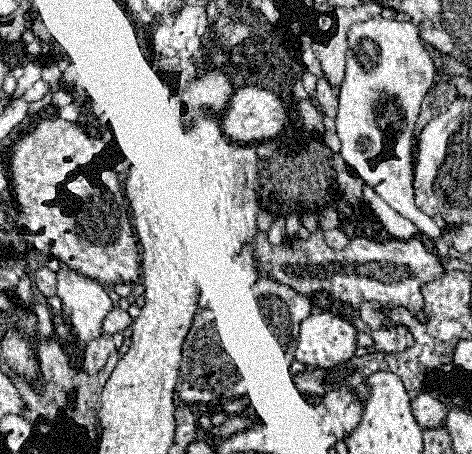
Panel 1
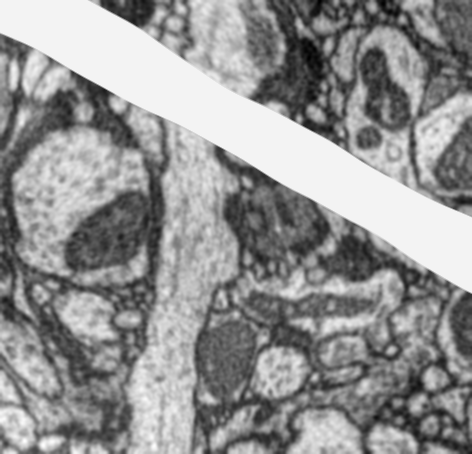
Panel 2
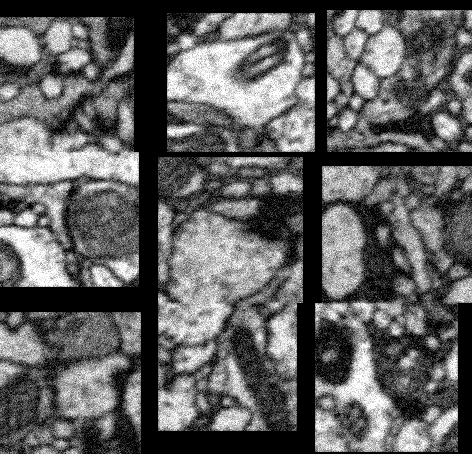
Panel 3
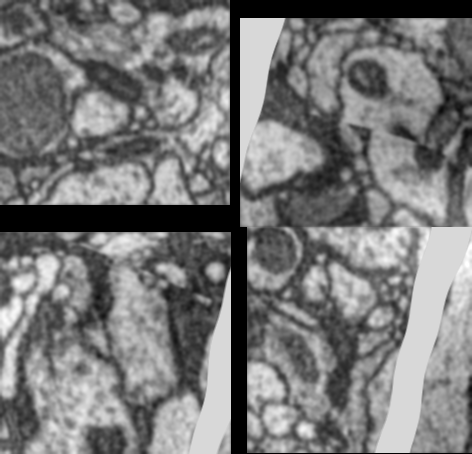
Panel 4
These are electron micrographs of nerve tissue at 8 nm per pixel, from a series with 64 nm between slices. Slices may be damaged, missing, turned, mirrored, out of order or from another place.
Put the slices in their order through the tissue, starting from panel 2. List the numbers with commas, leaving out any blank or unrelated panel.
2, 1, 4, 3

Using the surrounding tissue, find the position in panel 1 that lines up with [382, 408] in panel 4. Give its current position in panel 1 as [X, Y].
[114, 417]

